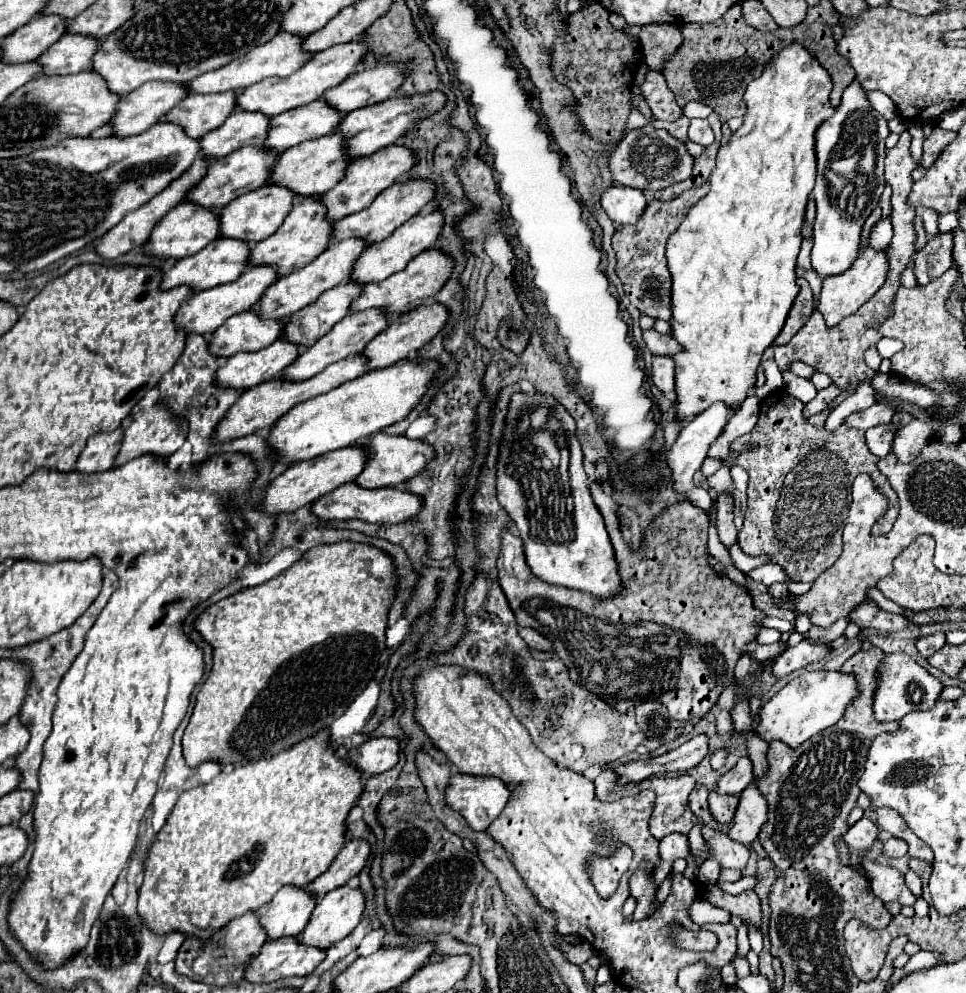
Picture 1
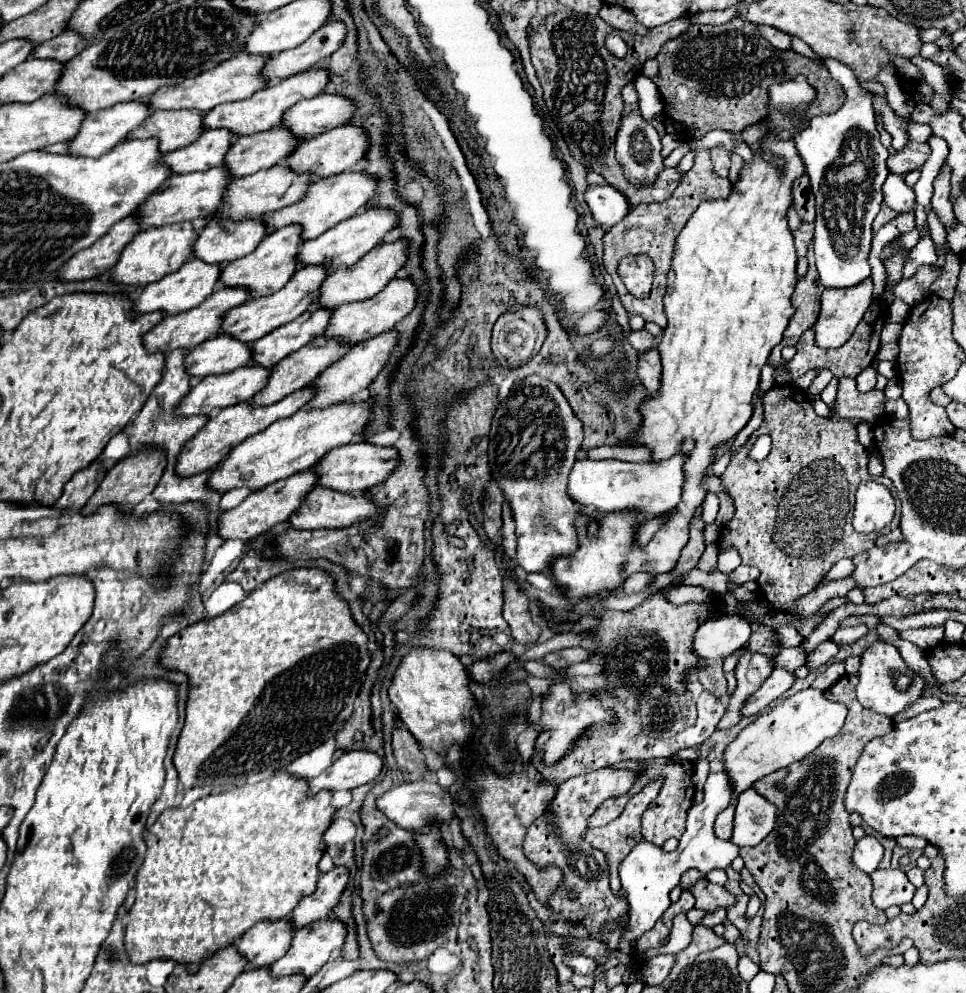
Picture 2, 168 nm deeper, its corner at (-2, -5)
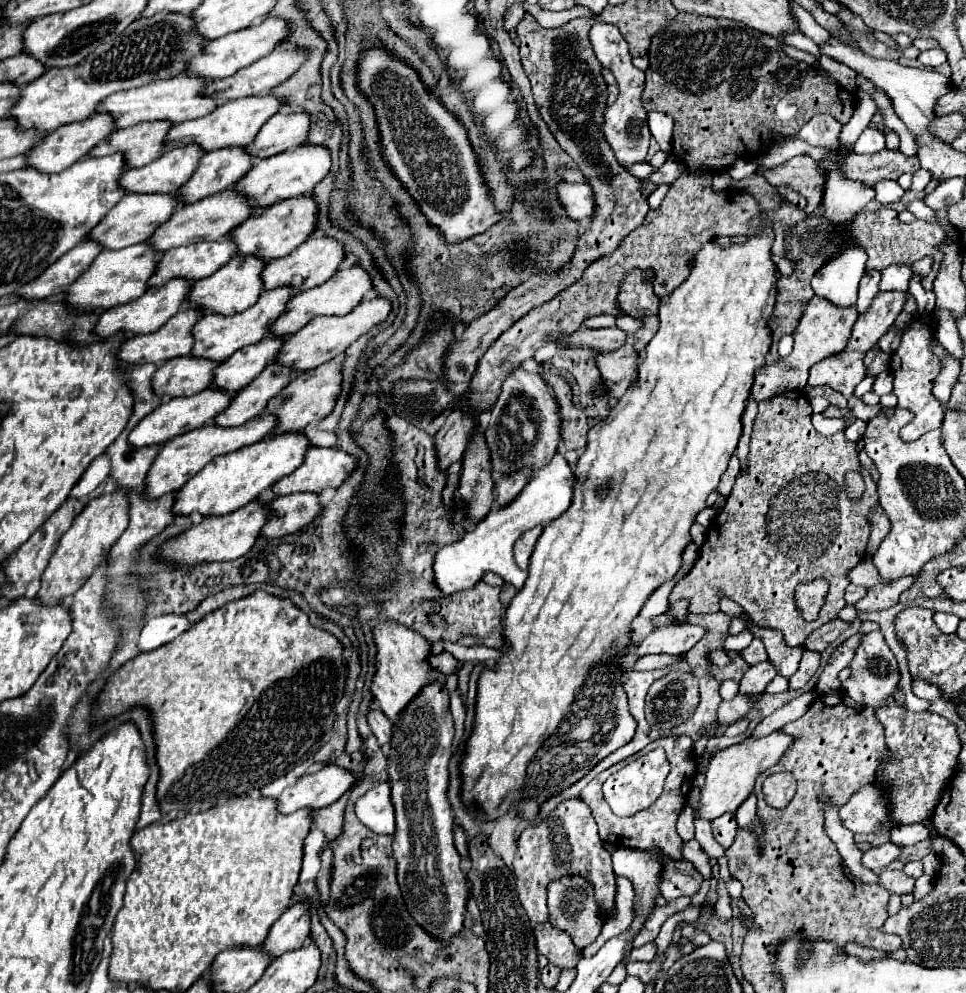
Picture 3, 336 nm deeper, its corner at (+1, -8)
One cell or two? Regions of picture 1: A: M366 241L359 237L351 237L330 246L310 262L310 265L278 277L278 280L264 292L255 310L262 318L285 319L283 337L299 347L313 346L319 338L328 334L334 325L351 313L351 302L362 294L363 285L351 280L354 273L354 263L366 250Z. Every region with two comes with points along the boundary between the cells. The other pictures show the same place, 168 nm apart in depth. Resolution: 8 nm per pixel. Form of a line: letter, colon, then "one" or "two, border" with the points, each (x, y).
A: two, border (350, 280), (326, 289), (315, 300), (295, 311), (286, 320)

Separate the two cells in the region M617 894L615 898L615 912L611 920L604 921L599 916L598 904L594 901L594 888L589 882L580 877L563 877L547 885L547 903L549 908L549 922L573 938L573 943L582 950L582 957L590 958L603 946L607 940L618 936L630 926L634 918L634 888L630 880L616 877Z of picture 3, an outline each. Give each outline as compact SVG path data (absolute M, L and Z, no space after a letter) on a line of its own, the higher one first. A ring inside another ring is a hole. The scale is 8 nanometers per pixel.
M563 877L559 880L553 881L547 885L547 903L549 908L549 922L561 930L565 930L567 934L573 938L573 943L575 946L578 946L582 951L585 947L595 942L603 925L606 924L606 921L599 916L598 904L594 901L594 888L593 885L590 885L589 882L580 877Z
M616 877L617 894L615 898L615 912L611 920L606 920L601 933L597 936L595 942L585 947L582 951L582 957L590 958L603 946L607 940L618 936L622 931L630 926L634 918L634 888L630 880L623 877Z

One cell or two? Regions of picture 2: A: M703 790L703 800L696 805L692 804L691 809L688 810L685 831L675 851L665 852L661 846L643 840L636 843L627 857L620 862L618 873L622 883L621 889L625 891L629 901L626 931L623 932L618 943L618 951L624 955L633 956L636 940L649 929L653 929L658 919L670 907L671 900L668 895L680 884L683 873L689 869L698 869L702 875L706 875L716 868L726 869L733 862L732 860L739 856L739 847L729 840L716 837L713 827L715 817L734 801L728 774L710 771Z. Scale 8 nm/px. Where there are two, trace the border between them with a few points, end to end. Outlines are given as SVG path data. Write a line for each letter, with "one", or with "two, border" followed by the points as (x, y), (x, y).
A: one

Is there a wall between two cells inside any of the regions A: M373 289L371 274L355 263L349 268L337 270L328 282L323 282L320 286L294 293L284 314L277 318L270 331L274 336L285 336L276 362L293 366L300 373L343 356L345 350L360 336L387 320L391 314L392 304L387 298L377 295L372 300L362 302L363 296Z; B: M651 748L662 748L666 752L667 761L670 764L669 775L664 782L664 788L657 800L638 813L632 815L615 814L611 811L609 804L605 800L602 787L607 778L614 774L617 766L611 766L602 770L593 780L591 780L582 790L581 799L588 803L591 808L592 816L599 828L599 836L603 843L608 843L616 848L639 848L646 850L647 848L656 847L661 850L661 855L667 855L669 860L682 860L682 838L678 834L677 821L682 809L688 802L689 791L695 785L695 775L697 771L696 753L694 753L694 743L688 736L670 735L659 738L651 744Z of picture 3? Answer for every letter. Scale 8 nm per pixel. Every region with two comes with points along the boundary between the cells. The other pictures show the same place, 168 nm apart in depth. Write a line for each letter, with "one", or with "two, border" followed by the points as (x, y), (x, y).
A: two, border (361, 302), (347, 313), (341, 315), (323, 314), (316, 316), (285, 337)
B: one

